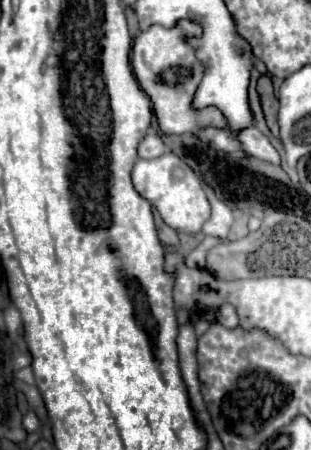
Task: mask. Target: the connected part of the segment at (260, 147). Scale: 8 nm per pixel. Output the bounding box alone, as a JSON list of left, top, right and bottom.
[238,126,280,166]

